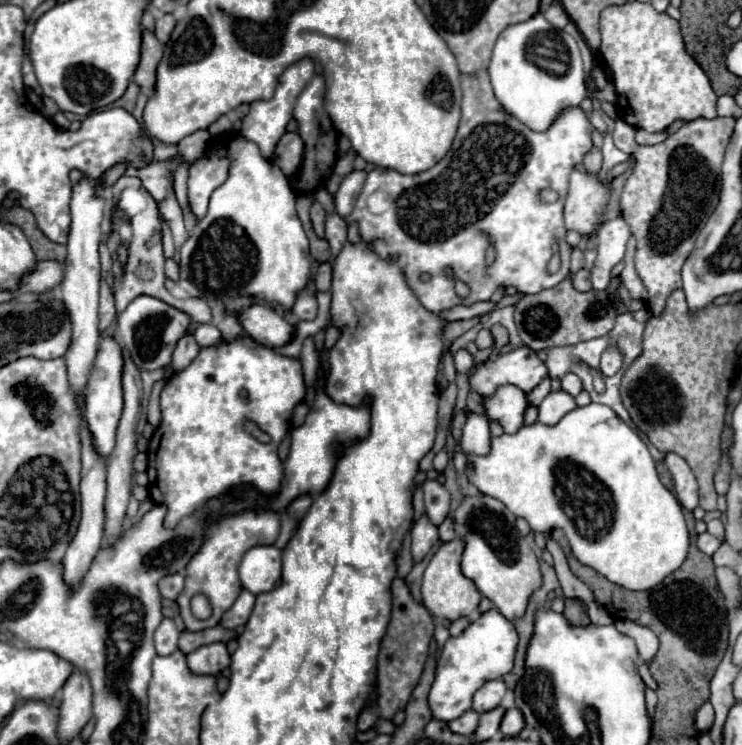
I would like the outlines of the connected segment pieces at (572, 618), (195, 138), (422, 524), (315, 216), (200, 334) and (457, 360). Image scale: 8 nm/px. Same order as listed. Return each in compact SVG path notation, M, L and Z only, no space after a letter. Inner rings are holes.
M568 600L568 602L566 602L564 616L566 616L566 620L568 620L572 626L586 626L586 624L588 624L588 618L586 618L584 610L580 610L580 606L578 606L574 600Z
M196 130L196 132L188 134L188 136L178 144L178 148L180 148L180 158L184 158L188 164L194 162L198 156L202 156L202 152L206 152L208 140L210 140L208 130Z
M422 516L414 526L412 526L412 560L420 562L430 548L438 542L438 528L430 524L426 516Z
M312 202L312 208L310 208L310 218L312 218L312 224L314 224L314 230L320 238L324 238L324 220L326 220L326 214L322 210L322 206L318 202Z
M200 324L194 332L194 338L198 342L200 348L210 348L210 346L218 346L224 342L220 330L216 326L210 326L210 324Z
M458 350L454 354L454 366L458 372L470 372L474 368L474 360L472 354L468 350Z

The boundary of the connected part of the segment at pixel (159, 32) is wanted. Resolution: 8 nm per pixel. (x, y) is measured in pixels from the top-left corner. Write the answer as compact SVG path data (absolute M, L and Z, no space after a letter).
M166 14L164 18L156 20L156 32L154 32L156 38L158 38L162 44L166 44L166 42L170 40L170 34L172 34L174 26L176 26L176 18L174 18L172 14Z

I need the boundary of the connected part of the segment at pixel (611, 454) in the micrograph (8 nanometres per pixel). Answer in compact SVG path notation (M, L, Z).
M588 404L588 406L578 406L574 408L572 412L564 414L564 418L554 424L554 426L546 426L546 424L540 424L540 422L534 422L530 426L522 426L516 434L502 434L498 438L492 438L492 452L488 456L468 456L468 478L470 478L470 484L474 484L482 494L486 496L492 496L500 502L506 504L506 508L518 516L518 518L524 518L530 528L534 532L540 532L540 534L548 534L552 528L560 528L564 530L572 550L574 550L574 556L594 568L596 572L600 572L602 576L606 576L610 582L614 584L620 584L628 590L648 590L648 588L654 588L656 584L660 584L670 572L678 570L680 564L686 560L686 554L688 554L688 528L686 528L686 522L684 522L684 516L682 516L682 508L678 504L678 500L674 498L672 492L668 492L658 474L656 474L656 464L648 452L648 446L642 442L642 438L624 422L620 420L612 408L604 406L604 404Z

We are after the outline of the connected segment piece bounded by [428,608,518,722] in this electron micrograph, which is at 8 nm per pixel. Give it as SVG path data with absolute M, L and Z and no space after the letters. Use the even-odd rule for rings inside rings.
M496 608L482 612L464 632L450 636L442 648L436 680L430 690L430 708L434 718L450 722L472 708L474 692L488 680L498 680L514 668L514 654L518 646L518 634L510 620L506 620Z

